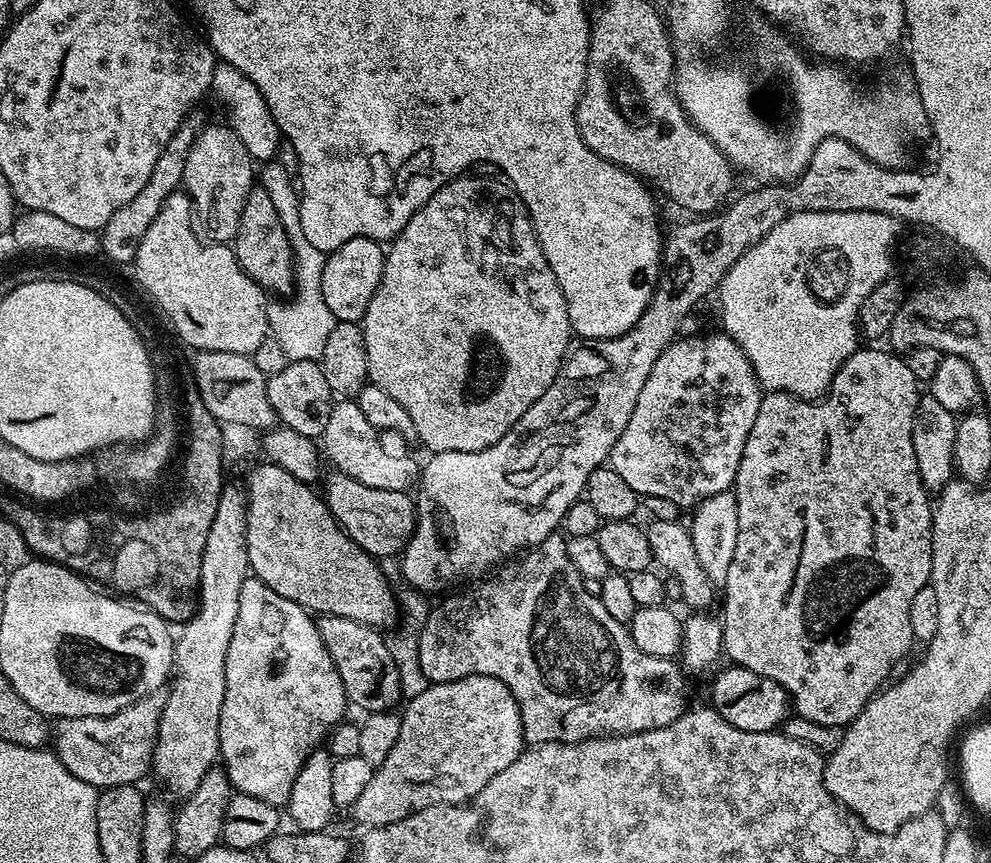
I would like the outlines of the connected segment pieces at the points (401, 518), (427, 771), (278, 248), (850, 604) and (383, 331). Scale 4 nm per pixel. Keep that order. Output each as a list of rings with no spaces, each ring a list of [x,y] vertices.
[[[333,471],[331,475],[328,481],[323,481],[322,499],[332,512],[332,517],[348,533],[348,537],[373,558],[392,556],[395,552],[396,555],[403,553],[418,527],[416,508],[408,497],[409,493],[374,490],[337,471]]]
[[[467,676],[461,680],[454,682],[446,682],[445,684],[429,683],[425,692],[420,692],[408,704],[408,709],[402,712],[400,716],[400,733],[398,734],[398,742],[394,742],[394,750],[390,750],[390,754],[386,758],[386,762],[382,762],[374,772],[372,781],[366,786],[366,790],[362,790],[362,798],[358,798],[358,802],[352,805],[350,815],[364,826],[373,828],[386,828],[388,825],[404,820],[412,815],[413,812],[420,812],[424,808],[428,808],[431,804],[454,804],[457,806],[467,805],[469,802],[475,801],[479,797],[480,792],[488,782],[496,774],[502,774],[502,770],[506,770],[506,766],[510,766],[510,762],[514,762],[519,758],[521,752],[525,751],[526,741],[524,738],[524,727],[522,726],[522,718],[518,710],[518,702],[514,698],[514,694],[510,694],[510,690],[502,682],[498,682],[498,678],[490,678],[489,676]]]
[[[261,186],[251,187],[245,195],[242,218],[232,249],[243,272],[261,287],[290,292],[294,284],[294,258],[278,214],[279,209],[266,189]]]
[[[876,346],[866,347],[870,348],[861,347],[853,352],[849,360],[844,361],[844,365],[836,371],[836,377],[826,395],[815,402],[808,398],[791,396],[789,392],[773,391],[769,391],[761,399],[754,426],[750,426],[750,434],[746,438],[746,446],[742,450],[742,458],[736,471],[734,491],[738,506],[738,542],[734,545],[730,570],[722,586],[723,655],[729,656],[733,665],[778,682],[788,691],[791,707],[797,717],[823,726],[851,724],[869,700],[881,691],[882,685],[889,679],[888,667],[899,656],[906,655],[908,647],[914,644],[910,630],[910,601],[914,594],[918,594],[918,590],[929,587],[932,579],[934,508],[930,500],[928,504],[929,493],[920,481],[912,441],[912,423],[918,403],[918,381],[911,373],[907,359],[888,350],[879,352]]]
[[[476,174],[457,176],[442,185],[391,241],[392,249],[387,249],[380,285],[374,298],[370,298],[370,306],[362,321],[369,381],[377,384],[390,398],[394,398],[394,402],[398,402],[398,406],[402,406],[402,410],[406,410],[406,414],[410,414],[415,439],[420,439],[432,454],[481,452],[501,440],[516,425],[518,418],[522,418],[522,414],[526,414],[526,410],[530,410],[530,406],[534,406],[534,402],[538,402],[538,398],[556,384],[556,375],[569,351],[570,325],[564,295],[558,286],[558,278],[554,278],[554,270],[550,270],[550,262],[546,262],[546,254],[542,254],[528,211],[507,183],[472,175]]]

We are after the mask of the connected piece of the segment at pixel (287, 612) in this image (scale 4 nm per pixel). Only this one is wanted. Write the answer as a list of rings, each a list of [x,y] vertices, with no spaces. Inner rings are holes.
[[[249,578],[246,582],[242,582],[242,590],[238,598],[238,614],[224,659],[224,697],[220,706],[220,725],[218,726],[218,734],[220,735],[219,759],[222,761],[224,771],[228,773],[228,780],[232,783],[233,789],[237,793],[253,796],[267,804],[287,805],[290,790],[294,786],[294,778],[298,778],[306,758],[312,752],[317,751],[319,744],[316,743],[320,739],[323,741],[345,719],[344,708],[346,709],[346,697],[342,678],[338,678],[338,670],[322,642],[319,630],[316,629],[316,620],[310,615],[308,609],[298,602],[290,602],[290,598],[282,598],[282,594],[270,590],[270,586],[266,586],[260,580]]]

